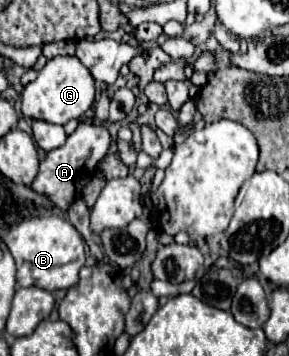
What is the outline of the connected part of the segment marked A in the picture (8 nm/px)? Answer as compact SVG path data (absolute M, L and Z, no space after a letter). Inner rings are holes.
M80 122L76 132L68 136L68 140L66 140L66 144L62 148L56 148L56 150L48 152L40 160L40 170L38 170L38 174L36 174L30 188L36 190L38 194L48 196L56 208L66 212L72 206L72 202L82 196L84 186L94 176L98 164L104 160L110 146L112 146L112 136L110 136L106 126Z

